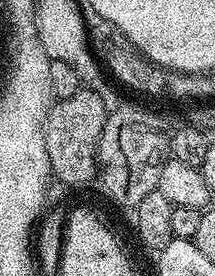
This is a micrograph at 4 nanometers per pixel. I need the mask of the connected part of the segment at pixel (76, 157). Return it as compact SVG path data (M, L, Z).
M80 89L67 97L58 99L49 108L47 119L50 122L45 126L45 157L47 167L50 172L57 174L57 179L61 183L66 183L69 187L81 187L84 183L89 183L98 178L97 169L97 146L103 137L103 125L105 124L106 112L100 93L90 89Z

